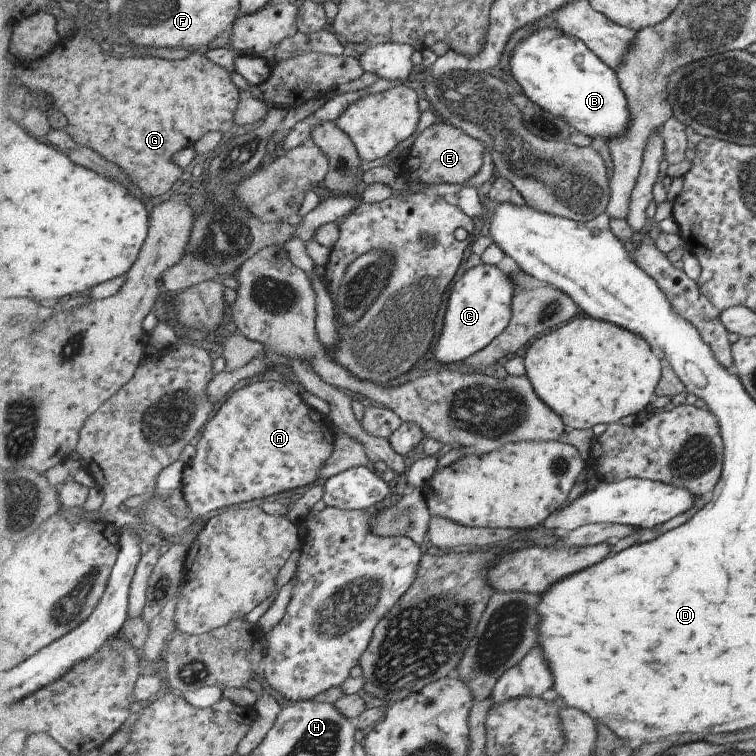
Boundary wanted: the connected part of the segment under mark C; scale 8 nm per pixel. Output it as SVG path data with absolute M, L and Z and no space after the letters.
M481 263L464 270L450 292L445 328L441 340L437 340L437 348L433 348L432 357L441 364L453 364L465 362L487 348L511 324L516 293L513 276L499 266Z

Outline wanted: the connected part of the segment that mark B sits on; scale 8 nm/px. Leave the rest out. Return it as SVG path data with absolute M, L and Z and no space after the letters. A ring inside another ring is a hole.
M561 27L536 29L525 39L517 42L509 58L510 74L522 87L524 94L531 102L563 118L569 126L590 136L591 139L601 136L606 138L607 142L613 138L623 138L631 128L633 116L629 112L629 101L621 88L621 81L617 78L615 69L605 64L605 61L601 60L601 57L597 56L597 53L593 52L583 40L569 36Z

